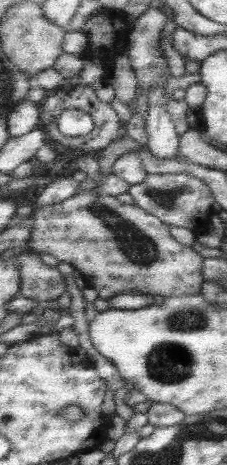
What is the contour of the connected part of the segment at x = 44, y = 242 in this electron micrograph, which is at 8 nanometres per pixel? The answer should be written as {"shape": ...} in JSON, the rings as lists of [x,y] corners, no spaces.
{"shape":[[[92,189],[78,190],[62,202],[36,207],[27,246],[38,255],[50,254],[59,262],[71,264],[84,278],[86,288],[94,288],[98,298],[104,301],[126,291],[165,298],[196,295],[205,282],[203,257],[192,246],[180,244],[170,234],[167,224],[135,204],[124,204],[115,196],[102,195]]]}

